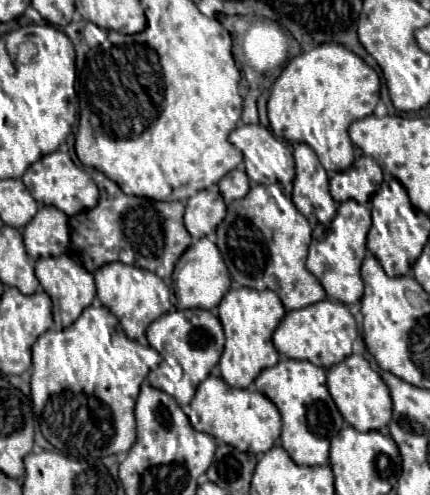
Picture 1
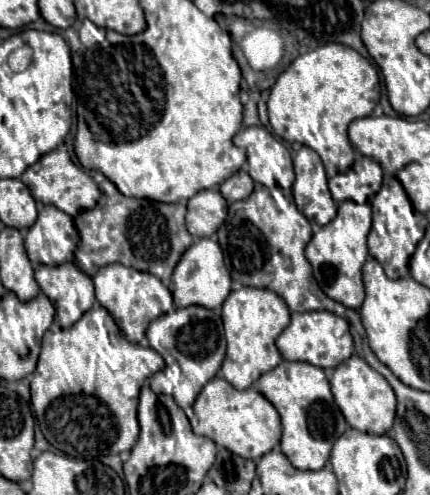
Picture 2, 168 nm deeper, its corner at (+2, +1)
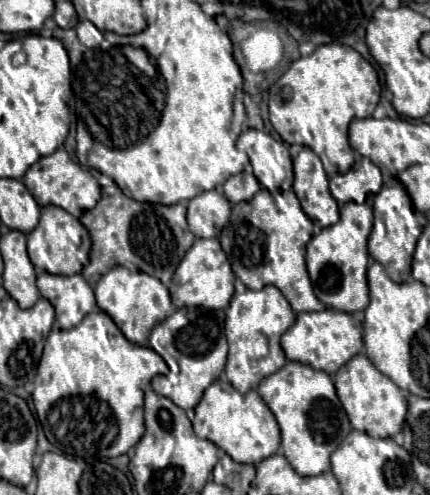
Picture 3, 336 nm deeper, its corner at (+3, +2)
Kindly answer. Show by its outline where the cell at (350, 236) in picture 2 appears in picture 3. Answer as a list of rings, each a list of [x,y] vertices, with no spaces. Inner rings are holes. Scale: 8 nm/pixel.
[[[346,202],[340,208],[340,220],[328,228],[322,228],[320,234],[312,236],[312,240],[308,242],[306,266],[312,278],[314,292],[326,306],[342,312],[356,312],[366,308],[368,304],[366,242],[370,230],[372,230],[372,208],[366,203]]]

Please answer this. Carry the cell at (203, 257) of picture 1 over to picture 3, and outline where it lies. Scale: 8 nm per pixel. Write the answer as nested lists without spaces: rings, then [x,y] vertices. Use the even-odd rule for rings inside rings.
[[[198,238],[174,272],[174,278],[170,284],[172,304],[176,308],[202,306],[208,310],[220,310],[220,308],[226,310],[232,294],[234,294],[234,274],[226,254],[220,248],[220,242],[216,238],[208,238],[208,240]]]

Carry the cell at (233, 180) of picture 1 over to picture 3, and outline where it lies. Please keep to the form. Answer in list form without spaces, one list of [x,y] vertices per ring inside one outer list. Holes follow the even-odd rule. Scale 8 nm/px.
[[[244,170],[240,174],[230,176],[224,182],[222,190],[224,190],[224,196],[232,204],[236,204],[236,202],[242,202],[242,200],[250,200],[260,190],[260,182],[256,180],[256,176],[250,170]]]

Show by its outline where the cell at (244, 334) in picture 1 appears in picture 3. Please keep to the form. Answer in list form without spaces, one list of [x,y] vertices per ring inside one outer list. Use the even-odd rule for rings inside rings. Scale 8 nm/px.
[[[264,286],[262,290],[246,290],[234,294],[230,306],[226,308],[226,339],[229,345],[226,376],[238,392],[256,390],[258,382],[286,364],[286,356],[280,348],[280,336],[294,324],[294,310],[282,292],[274,286]]]

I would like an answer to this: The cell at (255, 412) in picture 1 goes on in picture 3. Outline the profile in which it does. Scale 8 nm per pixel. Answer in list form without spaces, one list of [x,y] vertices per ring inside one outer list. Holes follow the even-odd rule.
[[[218,378],[206,388],[202,400],[194,410],[196,418],[192,424],[196,436],[214,442],[236,462],[258,464],[262,458],[272,456],[280,446],[278,422],[256,390],[240,394],[228,380]]]

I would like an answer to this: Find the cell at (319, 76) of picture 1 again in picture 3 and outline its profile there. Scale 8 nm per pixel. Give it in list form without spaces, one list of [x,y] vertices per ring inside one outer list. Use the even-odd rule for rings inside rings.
[[[324,44],[318,46],[310,56],[304,56],[290,64],[290,68],[270,86],[270,122],[274,130],[287,144],[299,144],[312,148],[328,174],[328,178],[348,172],[354,164],[354,150],[348,144],[348,126],[354,118],[372,116],[380,100],[380,82],[374,66],[362,58],[354,48],[342,44]]]

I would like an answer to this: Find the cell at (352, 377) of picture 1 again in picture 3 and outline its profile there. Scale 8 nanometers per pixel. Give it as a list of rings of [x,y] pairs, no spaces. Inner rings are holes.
[[[356,354],[350,362],[346,362],[336,372],[334,386],[336,386],[338,398],[340,398],[346,414],[350,418],[350,424],[356,430],[366,432],[374,438],[388,438],[402,430],[406,410],[408,410],[406,394],[402,394],[402,390],[388,376],[378,372],[378,368],[374,368],[374,364],[364,354]]]

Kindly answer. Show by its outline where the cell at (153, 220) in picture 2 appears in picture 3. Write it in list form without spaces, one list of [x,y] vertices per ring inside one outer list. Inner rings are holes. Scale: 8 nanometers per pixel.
[[[118,186],[102,188],[100,202],[94,210],[84,212],[80,216],[80,222],[88,230],[92,240],[90,260],[82,270],[82,276],[90,286],[94,286],[98,282],[98,276],[106,274],[112,266],[146,272],[168,286],[182,256],[196,240],[196,236],[188,230],[186,206],[182,202],[172,206],[136,202],[124,196]]]

